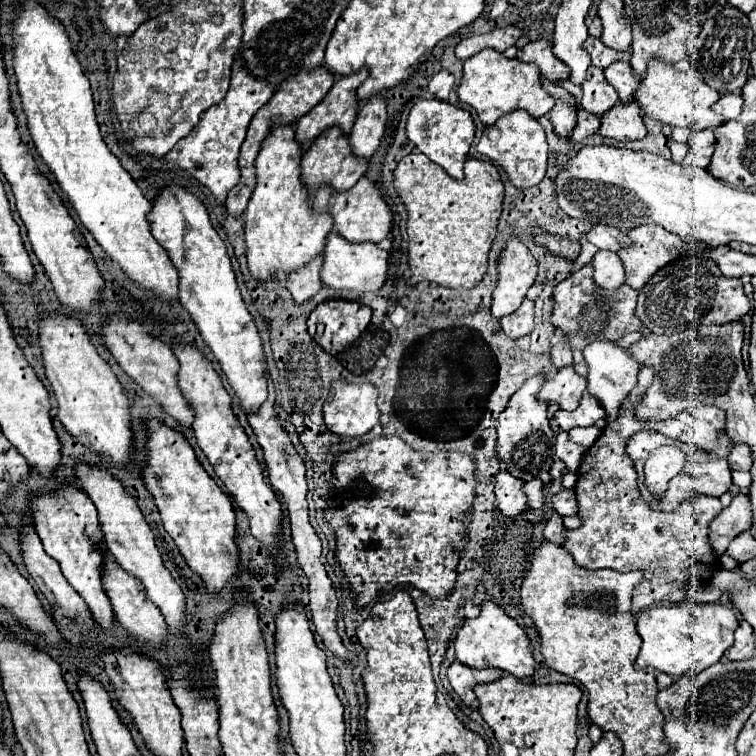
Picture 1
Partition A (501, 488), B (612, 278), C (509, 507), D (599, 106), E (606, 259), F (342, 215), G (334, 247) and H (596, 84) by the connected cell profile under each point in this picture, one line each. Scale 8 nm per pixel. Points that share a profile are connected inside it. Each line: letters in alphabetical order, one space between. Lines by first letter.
A C
B E
D H
F
G

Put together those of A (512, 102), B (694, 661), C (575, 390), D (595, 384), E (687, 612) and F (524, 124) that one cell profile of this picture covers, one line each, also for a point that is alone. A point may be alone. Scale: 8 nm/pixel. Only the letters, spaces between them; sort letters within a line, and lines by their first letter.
A
B E
C
D
F

